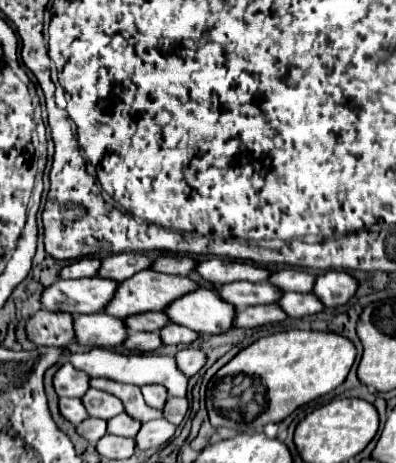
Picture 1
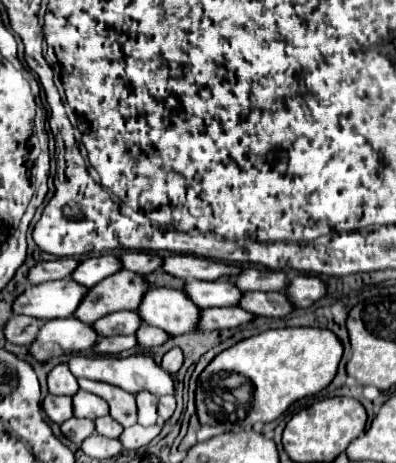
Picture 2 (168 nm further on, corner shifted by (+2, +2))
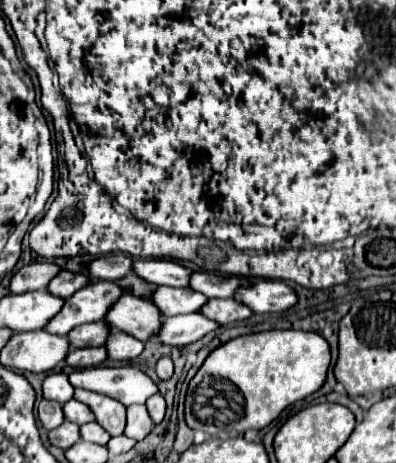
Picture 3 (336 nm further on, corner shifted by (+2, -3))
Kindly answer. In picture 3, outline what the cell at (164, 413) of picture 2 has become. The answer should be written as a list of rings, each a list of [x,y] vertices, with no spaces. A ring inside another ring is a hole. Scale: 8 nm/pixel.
[[[160,393],[152,395],[146,401],[146,407],[148,407],[148,413],[150,413],[150,417],[152,417],[154,423],[160,423],[164,419],[164,415],[166,415],[166,401],[164,401],[164,397]]]

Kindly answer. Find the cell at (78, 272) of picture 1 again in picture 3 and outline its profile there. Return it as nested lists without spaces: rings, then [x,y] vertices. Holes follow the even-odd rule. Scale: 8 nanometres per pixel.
[[[30,263],[24,265],[10,281],[12,293],[28,293],[38,289],[48,289],[48,283],[60,271],[56,263]]]

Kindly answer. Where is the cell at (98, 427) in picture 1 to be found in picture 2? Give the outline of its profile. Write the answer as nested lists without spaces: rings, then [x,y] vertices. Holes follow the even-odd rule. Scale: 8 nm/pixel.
[[[70,418],[60,426],[60,430],[70,442],[82,444],[82,440],[86,440],[86,436],[90,436],[94,432],[94,422],[82,420],[82,418]]]

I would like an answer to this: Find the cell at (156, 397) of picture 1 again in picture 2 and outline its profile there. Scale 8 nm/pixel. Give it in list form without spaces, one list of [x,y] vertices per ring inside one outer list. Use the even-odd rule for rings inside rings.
[[[140,392],[140,394],[136,394],[136,404],[138,404],[138,424],[140,426],[156,424],[158,398],[150,396],[150,392]]]

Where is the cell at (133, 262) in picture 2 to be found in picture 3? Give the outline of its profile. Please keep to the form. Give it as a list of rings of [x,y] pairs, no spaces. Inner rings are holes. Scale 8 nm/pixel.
[[[122,253],[98,257],[88,265],[88,273],[94,279],[108,279],[108,281],[118,281],[130,275],[130,269],[132,269],[132,259]]]

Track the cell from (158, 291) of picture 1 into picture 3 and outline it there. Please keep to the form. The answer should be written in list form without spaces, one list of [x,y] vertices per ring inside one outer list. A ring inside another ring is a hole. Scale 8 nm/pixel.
[[[92,281],[84,289],[76,291],[70,299],[66,299],[62,311],[50,319],[44,329],[50,333],[68,335],[70,329],[78,325],[102,321],[110,311],[110,305],[114,305],[122,293],[124,291],[114,281]]]

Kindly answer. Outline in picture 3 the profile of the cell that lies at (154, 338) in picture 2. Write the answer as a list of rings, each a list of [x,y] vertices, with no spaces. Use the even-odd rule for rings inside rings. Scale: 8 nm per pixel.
[[[114,329],[106,341],[106,349],[108,349],[108,359],[124,361],[138,357],[144,351],[144,343],[138,341],[136,337],[128,337],[128,333]]]

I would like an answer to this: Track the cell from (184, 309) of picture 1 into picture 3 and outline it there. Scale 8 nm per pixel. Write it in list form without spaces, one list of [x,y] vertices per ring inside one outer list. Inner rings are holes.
[[[124,293],[108,311],[106,321],[114,329],[120,329],[140,341],[148,341],[162,325],[162,313],[152,301]]]

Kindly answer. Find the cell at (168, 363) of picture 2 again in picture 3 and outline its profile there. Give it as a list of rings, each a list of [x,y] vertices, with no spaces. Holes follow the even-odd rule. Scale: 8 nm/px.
[[[162,357],[156,365],[156,373],[160,379],[170,379],[172,373],[174,373],[174,365],[172,365],[172,359],[170,357]]]

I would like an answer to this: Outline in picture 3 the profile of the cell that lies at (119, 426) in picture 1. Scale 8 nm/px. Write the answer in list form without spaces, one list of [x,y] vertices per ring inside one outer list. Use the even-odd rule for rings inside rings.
[[[86,423],[80,427],[82,439],[90,441],[90,443],[98,443],[98,445],[106,445],[106,441],[110,439],[110,433],[106,433],[106,429],[102,429],[102,425],[98,423]]]

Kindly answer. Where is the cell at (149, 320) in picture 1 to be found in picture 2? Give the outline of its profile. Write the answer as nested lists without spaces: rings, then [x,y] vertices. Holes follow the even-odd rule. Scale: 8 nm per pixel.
[[[112,312],[110,316],[104,316],[102,320],[96,320],[92,324],[94,332],[98,336],[118,336],[118,334],[134,334],[140,326],[136,312]]]

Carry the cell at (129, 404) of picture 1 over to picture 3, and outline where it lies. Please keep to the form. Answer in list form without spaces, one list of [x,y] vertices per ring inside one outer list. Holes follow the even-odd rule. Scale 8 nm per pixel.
[[[76,389],[74,399],[86,403],[94,415],[96,421],[110,433],[110,435],[122,435],[126,427],[126,407],[120,401],[114,401],[112,397],[106,397],[102,393]]]

